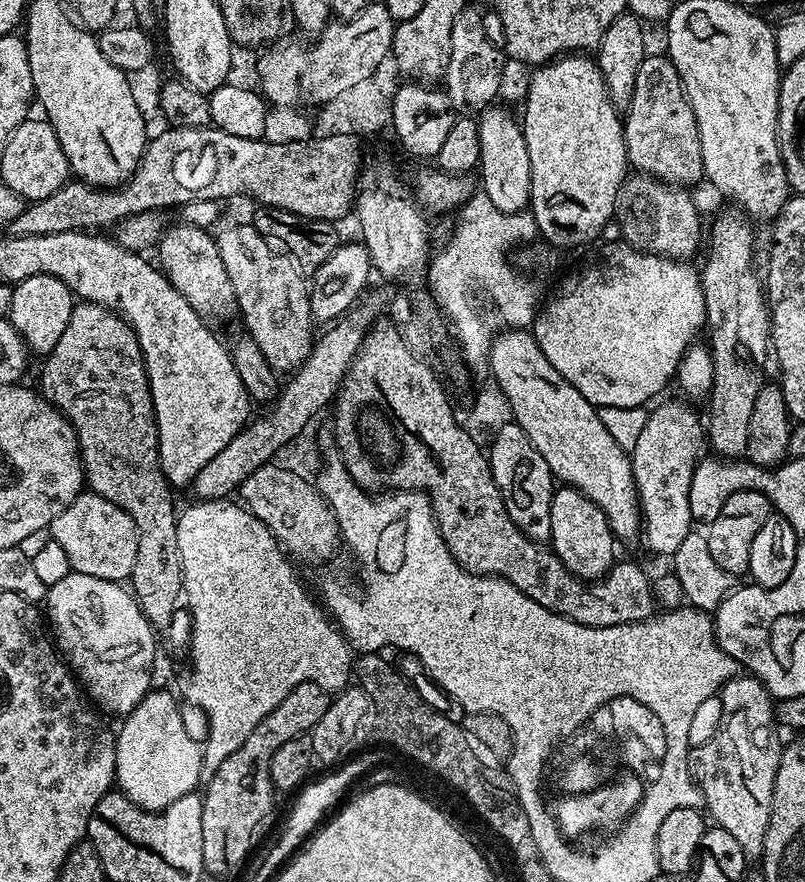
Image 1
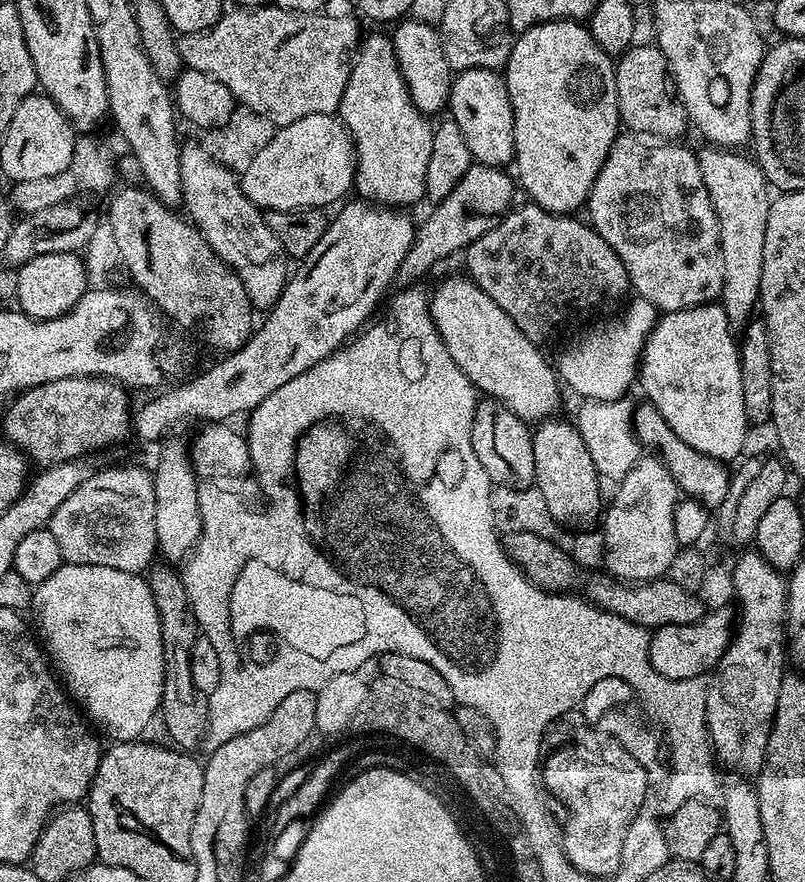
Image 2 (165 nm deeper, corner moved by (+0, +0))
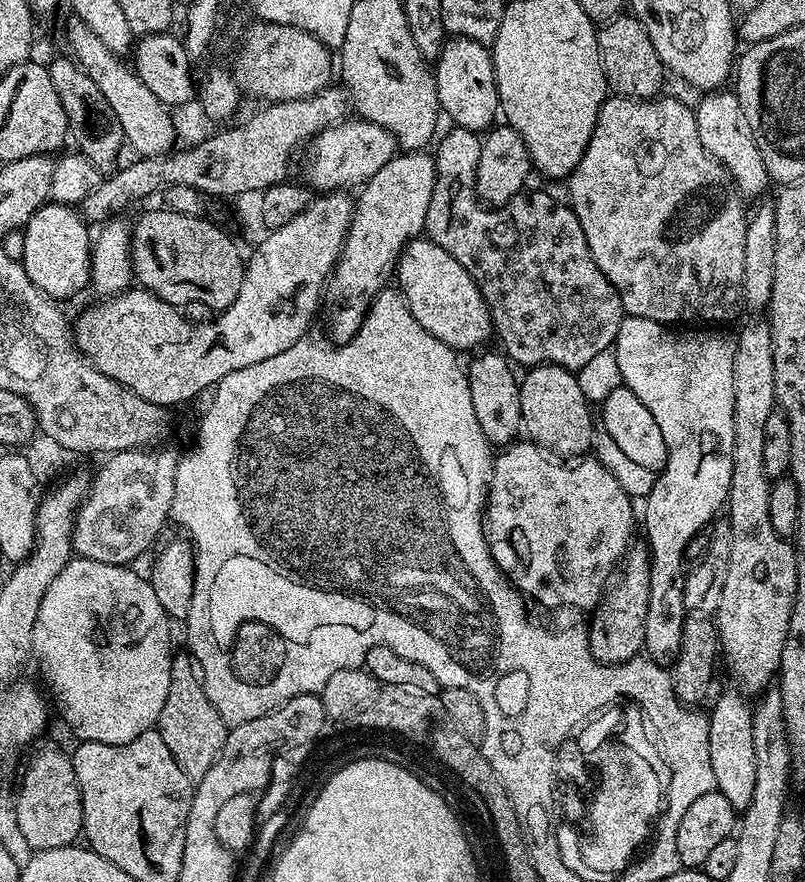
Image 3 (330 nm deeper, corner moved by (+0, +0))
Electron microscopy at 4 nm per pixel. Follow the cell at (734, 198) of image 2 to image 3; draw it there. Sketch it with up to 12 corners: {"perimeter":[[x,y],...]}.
{"perimeter":[[732,90],[695,101],[702,146],[745,197],[770,184]]}

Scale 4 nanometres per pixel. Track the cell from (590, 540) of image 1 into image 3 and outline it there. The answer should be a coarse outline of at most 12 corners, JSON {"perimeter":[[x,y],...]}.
{"perimeter":[[538,364],[519,381],[529,441],[564,458],[593,447],[577,373]]}

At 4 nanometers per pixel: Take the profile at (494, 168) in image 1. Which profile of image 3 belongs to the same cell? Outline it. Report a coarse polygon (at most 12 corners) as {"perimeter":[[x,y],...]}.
{"perimeter":[[449,39],[434,61],[440,110],[480,134],[497,123],[492,53]]}

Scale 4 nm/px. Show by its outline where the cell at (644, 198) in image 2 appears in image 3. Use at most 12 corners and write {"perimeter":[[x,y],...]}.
{"perimeter":[[609,95],[566,180],[625,313],[742,312],[749,213],[693,105]]}

